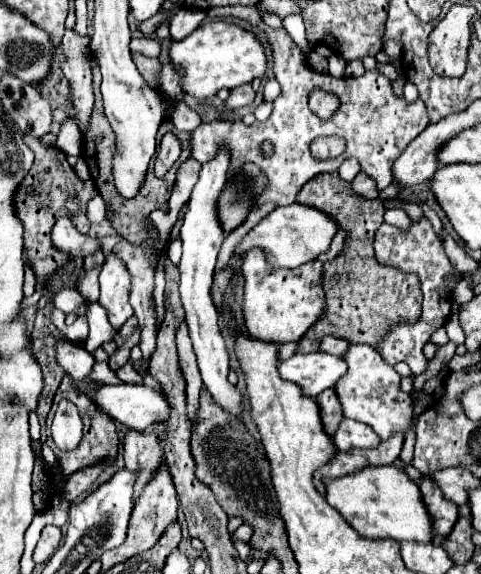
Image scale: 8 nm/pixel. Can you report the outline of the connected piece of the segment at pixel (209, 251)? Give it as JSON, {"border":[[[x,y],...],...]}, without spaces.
{"border":[[[222,143],[218,147],[218,153],[212,161],[202,165],[200,179],[192,191],[190,203],[188,203],[188,213],[180,229],[180,239],[182,239],[182,261],[180,261],[180,297],[182,305],[186,309],[186,323],[190,329],[190,339],[194,343],[194,353],[198,361],[198,369],[202,375],[202,381],[216,401],[216,405],[232,419],[242,421],[242,393],[228,381],[228,351],[224,345],[224,339],[220,335],[218,327],[218,313],[216,307],[212,305],[210,297],[210,285],[214,279],[214,267],[216,267],[216,257],[220,251],[220,245],[224,241],[224,231],[218,223],[216,215],[216,199],[226,183],[226,173],[230,167],[230,151]]]}

